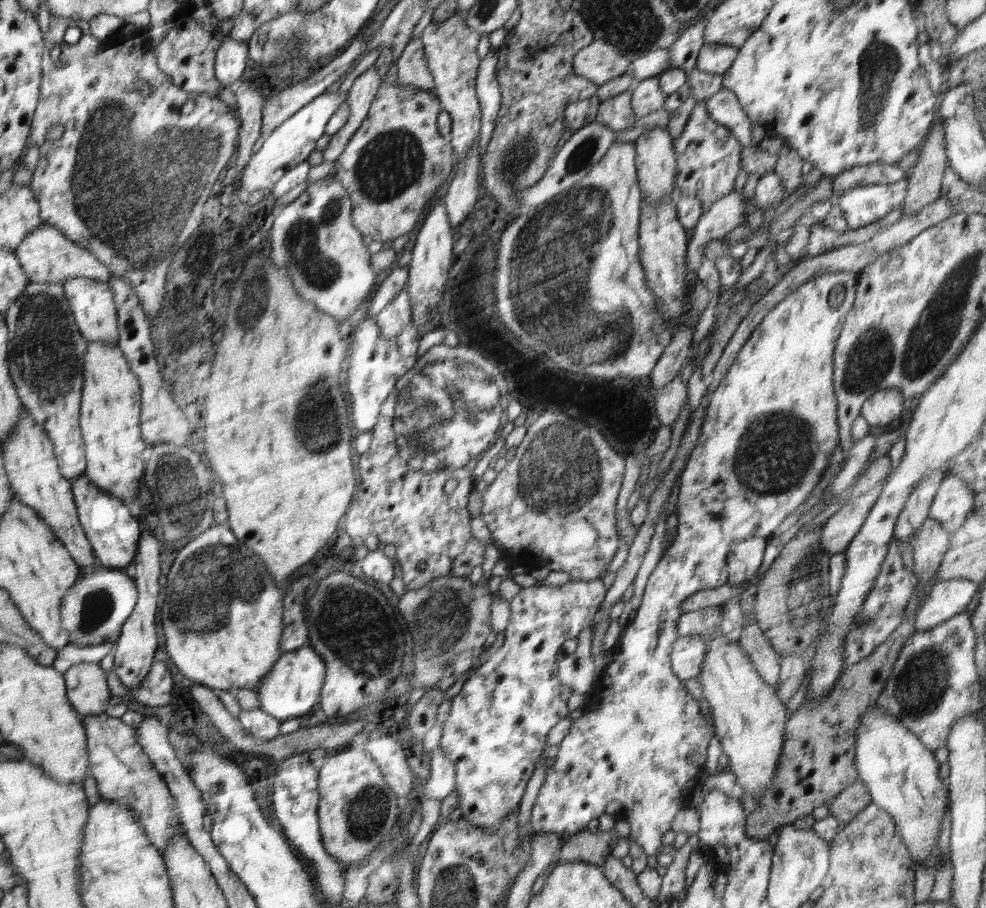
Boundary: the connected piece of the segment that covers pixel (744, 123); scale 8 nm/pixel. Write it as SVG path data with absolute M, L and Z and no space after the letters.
M723 86L707 100L707 112L716 122L727 126L741 146L759 147L760 142L757 144L752 139L752 121L742 109L734 92Z

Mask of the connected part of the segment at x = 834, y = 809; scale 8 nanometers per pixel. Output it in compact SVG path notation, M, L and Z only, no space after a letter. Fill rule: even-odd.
M858 778L850 786L846 786L843 792L830 802L828 808L830 816L836 817L841 823L847 823L871 802L867 786Z

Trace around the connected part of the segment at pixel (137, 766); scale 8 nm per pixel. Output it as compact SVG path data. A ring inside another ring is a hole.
M105 712L80 718L86 732L91 773L97 784L98 795L101 799L112 799L136 810L141 823L145 825L150 843L158 847L158 853L164 856L166 843L182 825L175 800L166 786L166 780L158 772L158 768L154 768L154 764L149 762L149 754L139 741L136 729Z

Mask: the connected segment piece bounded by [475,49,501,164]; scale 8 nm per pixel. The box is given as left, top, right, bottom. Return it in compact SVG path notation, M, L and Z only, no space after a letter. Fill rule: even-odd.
M491 49L486 58L481 61L475 90L481 109L481 129L480 129L480 164L484 149L494 131L494 119L498 115L501 104L500 86L495 80L495 67L497 62L496 49Z

